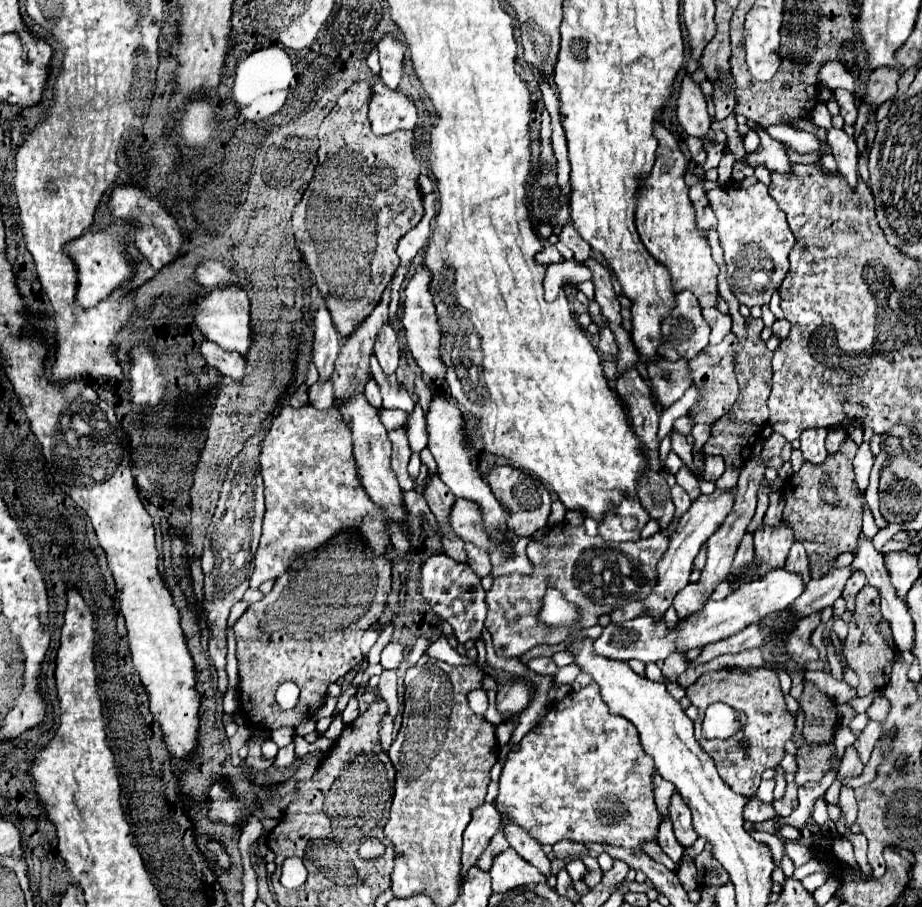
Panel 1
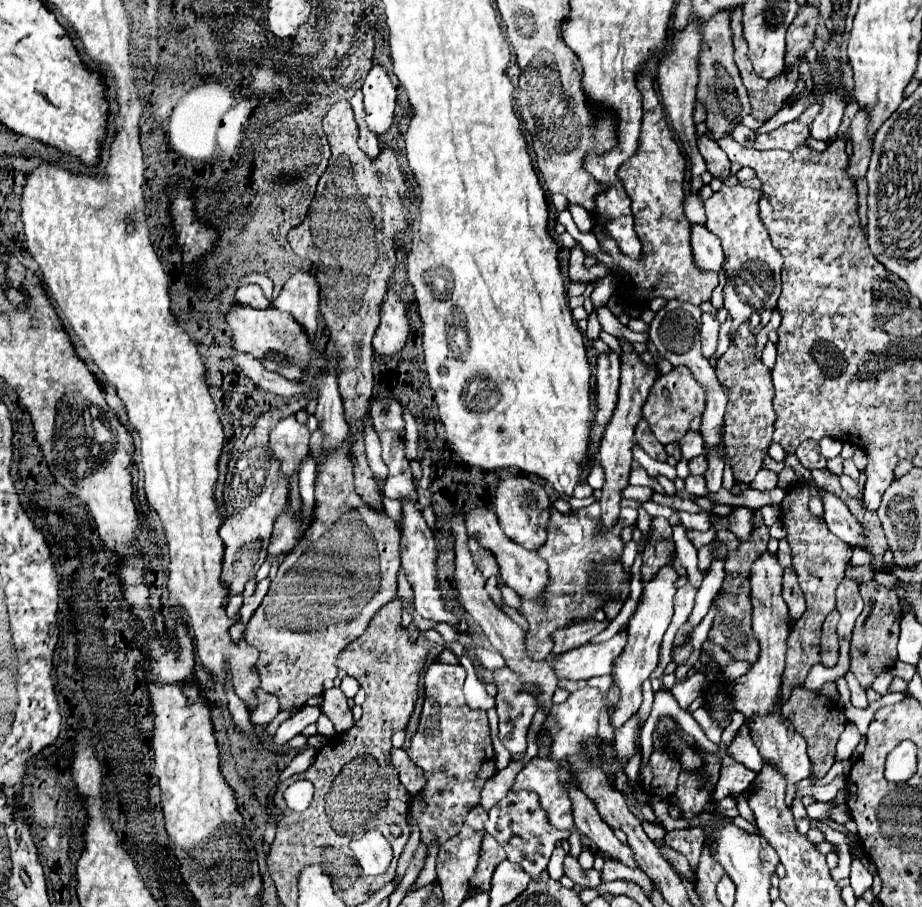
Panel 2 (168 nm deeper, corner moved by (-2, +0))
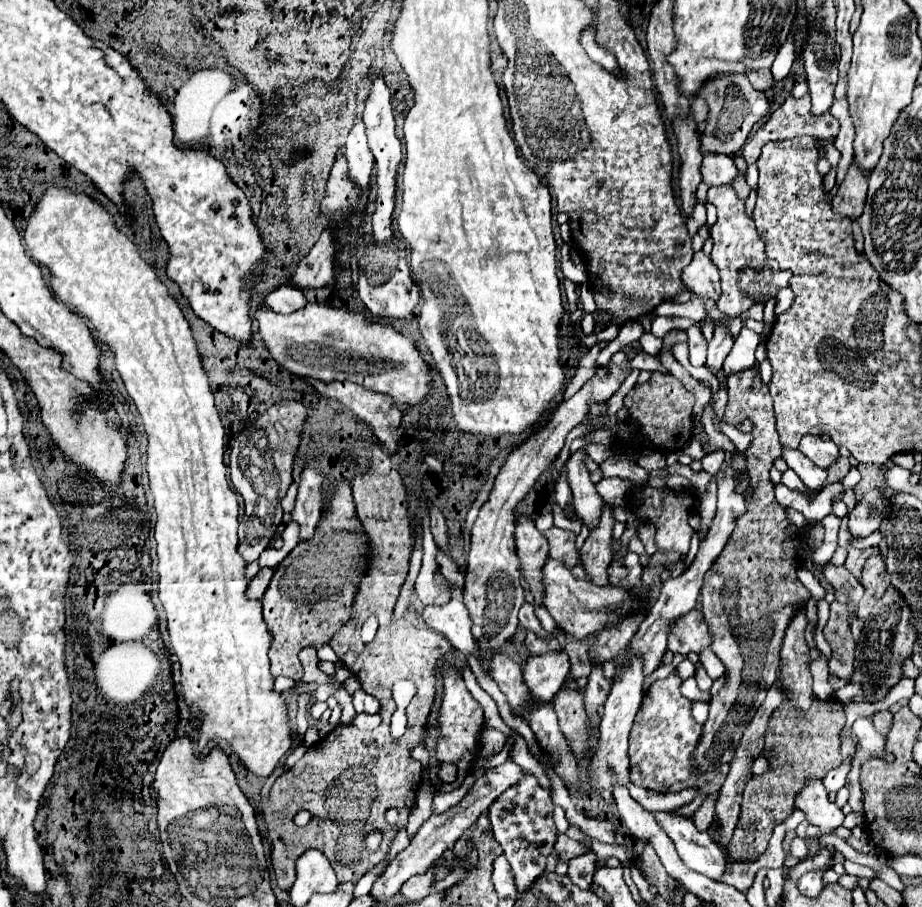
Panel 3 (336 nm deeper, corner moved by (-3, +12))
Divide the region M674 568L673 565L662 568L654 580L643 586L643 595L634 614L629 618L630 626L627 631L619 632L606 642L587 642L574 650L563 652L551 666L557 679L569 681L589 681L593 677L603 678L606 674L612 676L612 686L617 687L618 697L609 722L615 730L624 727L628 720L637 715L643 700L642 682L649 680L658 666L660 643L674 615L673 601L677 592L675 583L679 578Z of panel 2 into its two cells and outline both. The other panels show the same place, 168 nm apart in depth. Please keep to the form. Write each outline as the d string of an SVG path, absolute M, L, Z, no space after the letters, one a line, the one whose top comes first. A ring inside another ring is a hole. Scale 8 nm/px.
M673 565L662 568L654 580L643 586L641 600L634 614L629 618L627 642L621 649L620 656L613 661L612 673L609 675L612 676L612 686L617 687L618 697L617 704L610 713L609 722L615 730L624 727L628 720L637 715L643 700L642 682L649 680L650 675L658 666L660 643L674 615L673 601L674 594L677 592L675 583L679 578L674 568Z
M627 631L619 632L606 642L587 642L560 654L551 668L557 679L589 681L593 677L603 678L612 673L613 661L620 656L626 642Z

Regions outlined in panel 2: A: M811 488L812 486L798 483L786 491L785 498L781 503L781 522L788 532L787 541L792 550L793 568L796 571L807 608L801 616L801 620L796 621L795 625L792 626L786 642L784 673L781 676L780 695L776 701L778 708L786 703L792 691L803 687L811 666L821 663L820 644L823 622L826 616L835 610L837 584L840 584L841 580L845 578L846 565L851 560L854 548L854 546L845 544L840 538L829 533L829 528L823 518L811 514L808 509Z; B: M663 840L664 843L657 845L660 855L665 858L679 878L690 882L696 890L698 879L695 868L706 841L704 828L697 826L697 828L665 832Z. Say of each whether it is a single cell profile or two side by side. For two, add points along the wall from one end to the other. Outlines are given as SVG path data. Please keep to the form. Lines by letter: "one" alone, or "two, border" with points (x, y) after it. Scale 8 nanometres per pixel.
A: one
B: two, border (664, 843), (675, 848), (694, 869)

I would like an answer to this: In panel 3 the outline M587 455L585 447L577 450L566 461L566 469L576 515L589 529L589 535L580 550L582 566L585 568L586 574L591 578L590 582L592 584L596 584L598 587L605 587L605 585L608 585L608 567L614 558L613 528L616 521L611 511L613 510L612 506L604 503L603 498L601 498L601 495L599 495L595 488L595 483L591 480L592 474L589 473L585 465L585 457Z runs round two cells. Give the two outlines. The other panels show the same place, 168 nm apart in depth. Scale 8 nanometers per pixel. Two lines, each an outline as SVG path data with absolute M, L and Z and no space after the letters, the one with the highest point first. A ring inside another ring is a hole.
M585 447L577 450L566 461L566 469L576 515L590 529L599 523L604 500L597 492L591 480L592 474L585 465L587 455Z
M603 503L599 523L589 529L589 535L581 547L582 566L591 578L592 584L598 587L608 585L608 567L613 561L613 518L612 506Z

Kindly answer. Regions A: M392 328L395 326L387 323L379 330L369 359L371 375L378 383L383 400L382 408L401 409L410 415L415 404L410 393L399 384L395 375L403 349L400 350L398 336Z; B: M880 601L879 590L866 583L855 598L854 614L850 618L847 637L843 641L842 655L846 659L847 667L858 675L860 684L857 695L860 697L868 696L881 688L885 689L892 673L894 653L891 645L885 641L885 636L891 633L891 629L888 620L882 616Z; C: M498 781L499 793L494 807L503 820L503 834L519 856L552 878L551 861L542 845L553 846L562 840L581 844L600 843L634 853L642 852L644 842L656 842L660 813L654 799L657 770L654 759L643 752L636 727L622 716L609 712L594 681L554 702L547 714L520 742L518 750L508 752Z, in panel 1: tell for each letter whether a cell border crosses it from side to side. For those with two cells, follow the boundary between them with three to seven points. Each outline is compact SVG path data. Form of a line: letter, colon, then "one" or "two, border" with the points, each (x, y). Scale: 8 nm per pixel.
A: two, border (373, 353), (381, 369), (387, 375), (394, 375)
B: one
C: two, border (501, 815), (520, 827), (541, 845)

